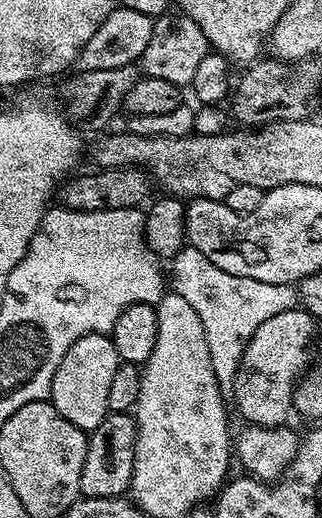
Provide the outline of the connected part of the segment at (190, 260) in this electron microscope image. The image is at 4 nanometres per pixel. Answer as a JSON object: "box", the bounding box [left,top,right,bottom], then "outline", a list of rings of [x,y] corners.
{"box":[168,246,300,394],"outline":[[[189,246],[177,252],[169,265],[168,284],[173,292],[192,305],[192,310],[196,310],[200,317],[200,326],[204,326],[204,338],[208,338],[208,350],[212,354],[212,368],[226,394],[233,393],[240,358],[244,358],[252,334],[256,334],[268,318],[284,314],[284,310],[297,308],[300,304],[299,289],[295,285],[260,282],[256,278],[228,274],[228,270],[220,270],[220,266],[208,262],[200,250]]]}

